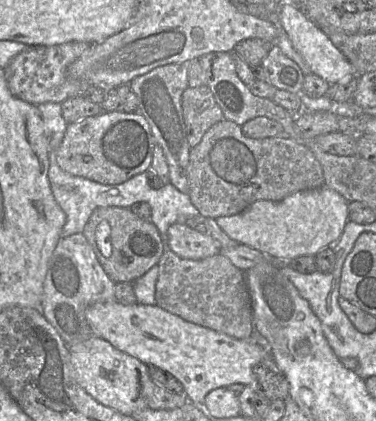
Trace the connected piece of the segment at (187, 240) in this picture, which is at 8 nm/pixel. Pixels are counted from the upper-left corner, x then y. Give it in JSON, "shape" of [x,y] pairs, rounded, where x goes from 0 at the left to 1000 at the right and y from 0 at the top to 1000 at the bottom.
{"shape":[[[463,530],[447,542],[444,584],[476,610],[521,620],[585,603],[588,591],[564,561],[487,530]]]}

